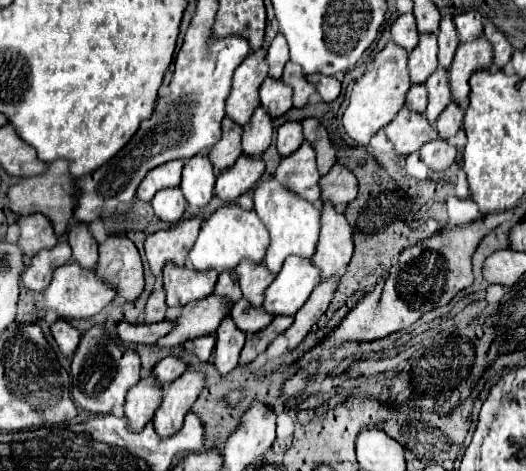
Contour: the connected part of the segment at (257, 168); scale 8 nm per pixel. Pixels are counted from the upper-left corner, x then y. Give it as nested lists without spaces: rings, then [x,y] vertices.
[[[242,154],[232,168],[220,172],[214,192],[224,202],[234,202],[240,194],[248,192],[260,180],[262,174],[264,174],[262,158],[252,158]]]

